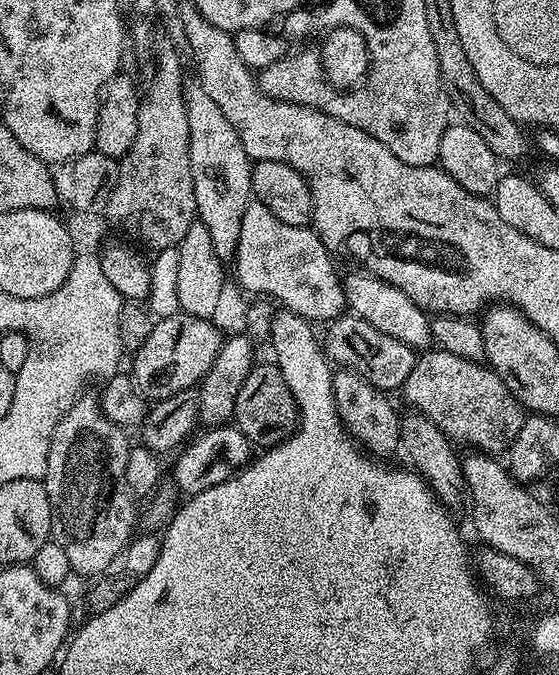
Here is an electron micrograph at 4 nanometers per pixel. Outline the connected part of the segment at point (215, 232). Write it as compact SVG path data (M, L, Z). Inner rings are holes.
M192 82L184 89L184 105L186 118L190 122L190 174L194 178L194 202L196 215L206 226L214 244L215 253L223 262L235 261L238 250L238 238L242 238L242 214L246 214L246 206L253 203L252 165L254 161L246 154L242 146L242 138L238 138L238 130L230 126L230 118L222 114L219 108L206 94L206 90L198 82Z

